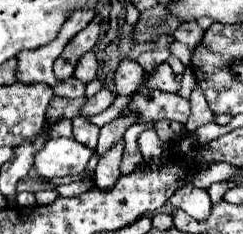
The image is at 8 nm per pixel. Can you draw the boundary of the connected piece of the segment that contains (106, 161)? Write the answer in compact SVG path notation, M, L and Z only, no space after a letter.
M119 140L109 152L105 152L97 164L95 170L95 188L99 190L111 190L117 182L119 174L119 162L123 154L123 140Z

